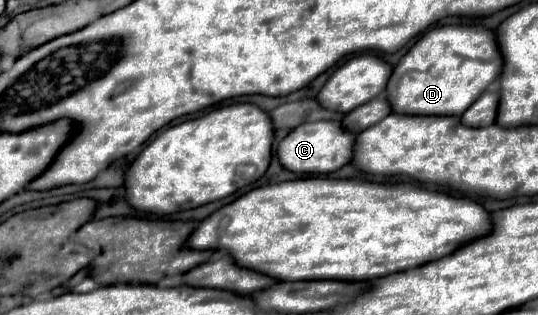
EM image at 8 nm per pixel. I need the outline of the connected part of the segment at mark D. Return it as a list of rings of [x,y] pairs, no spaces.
[[[445,25],[445,27],[435,27],[431,31],[427,31],[409,51],[407,55],[401,57],[401,61],[397,63],[397,67],[393,69],[393,75],[387,83],[387,101],[391,103],[391,113],[399,113],[399,115],[447,115],[447,117],[459,117],[495,79],[497,75],[501,73],[501,67],[503,67],[503,59],[499,55],[499,47],[497,47],[497,41],[495,41],[495,33],[485,29],[485,27],[477,27],[477,25]]]

